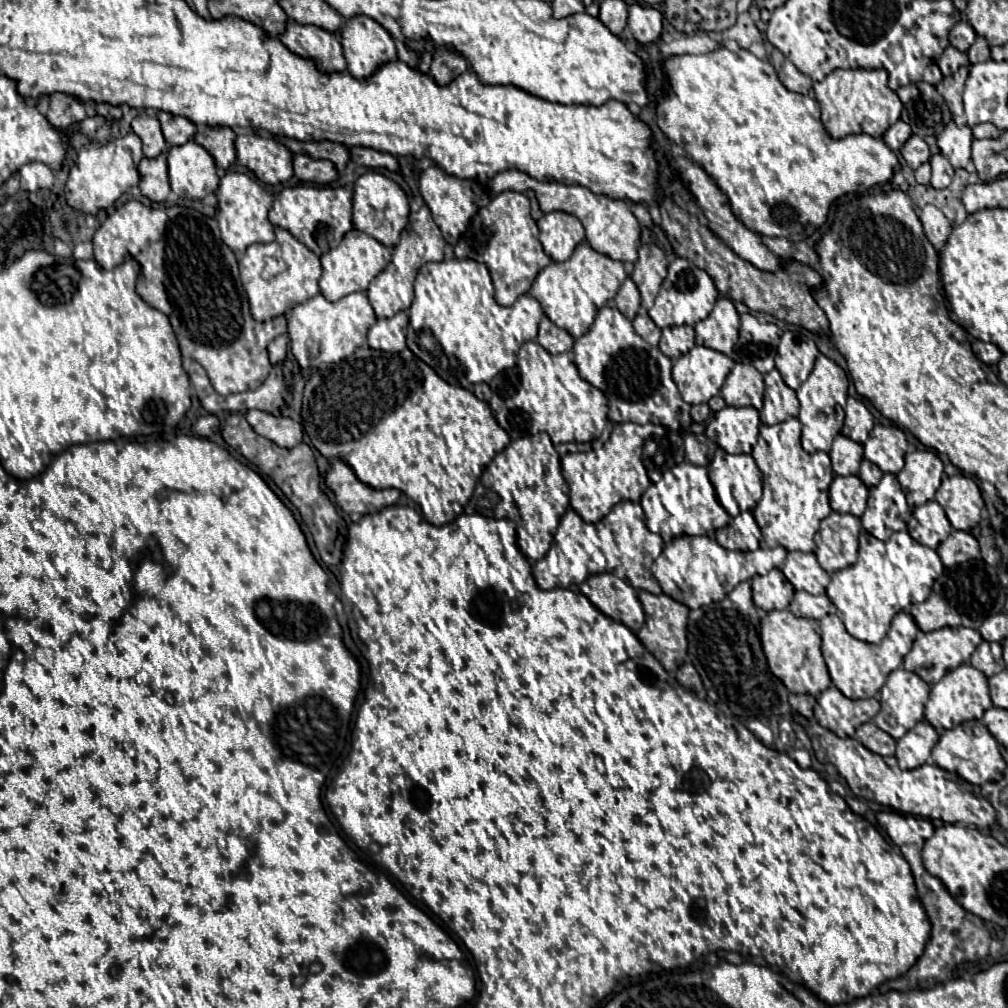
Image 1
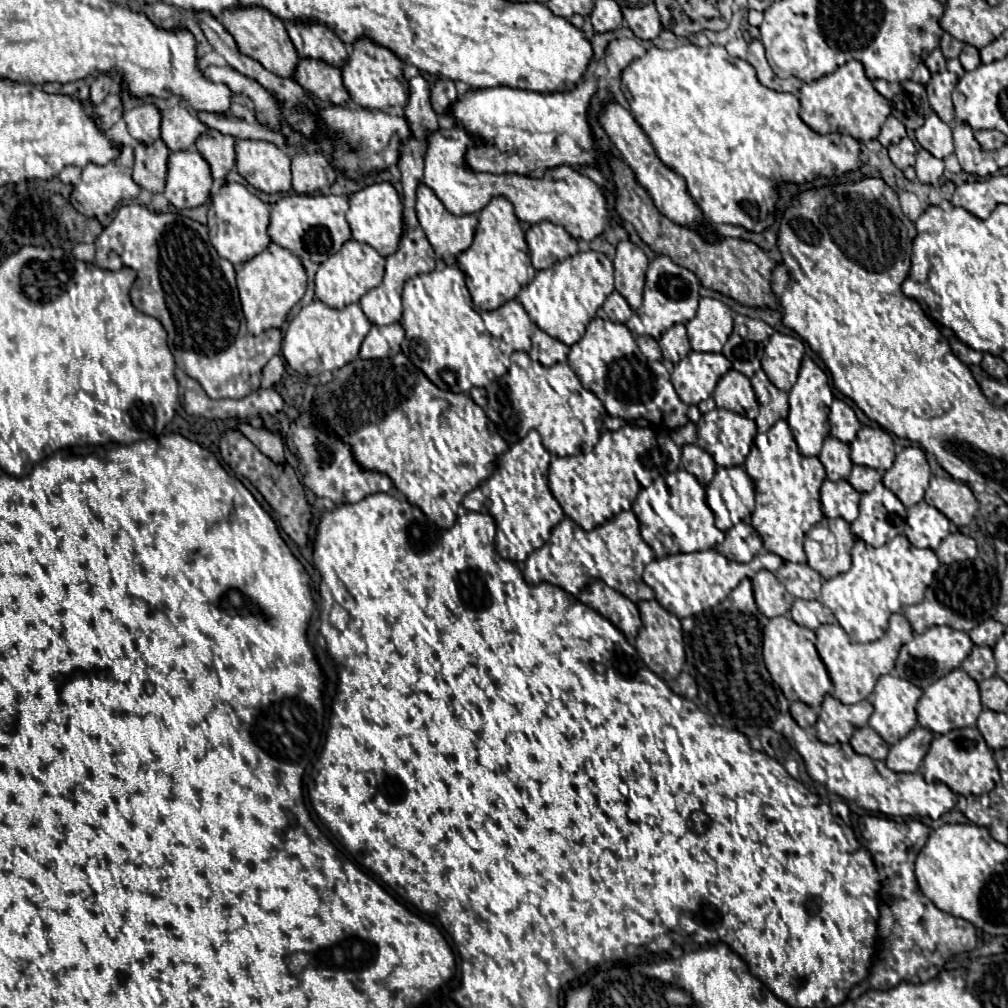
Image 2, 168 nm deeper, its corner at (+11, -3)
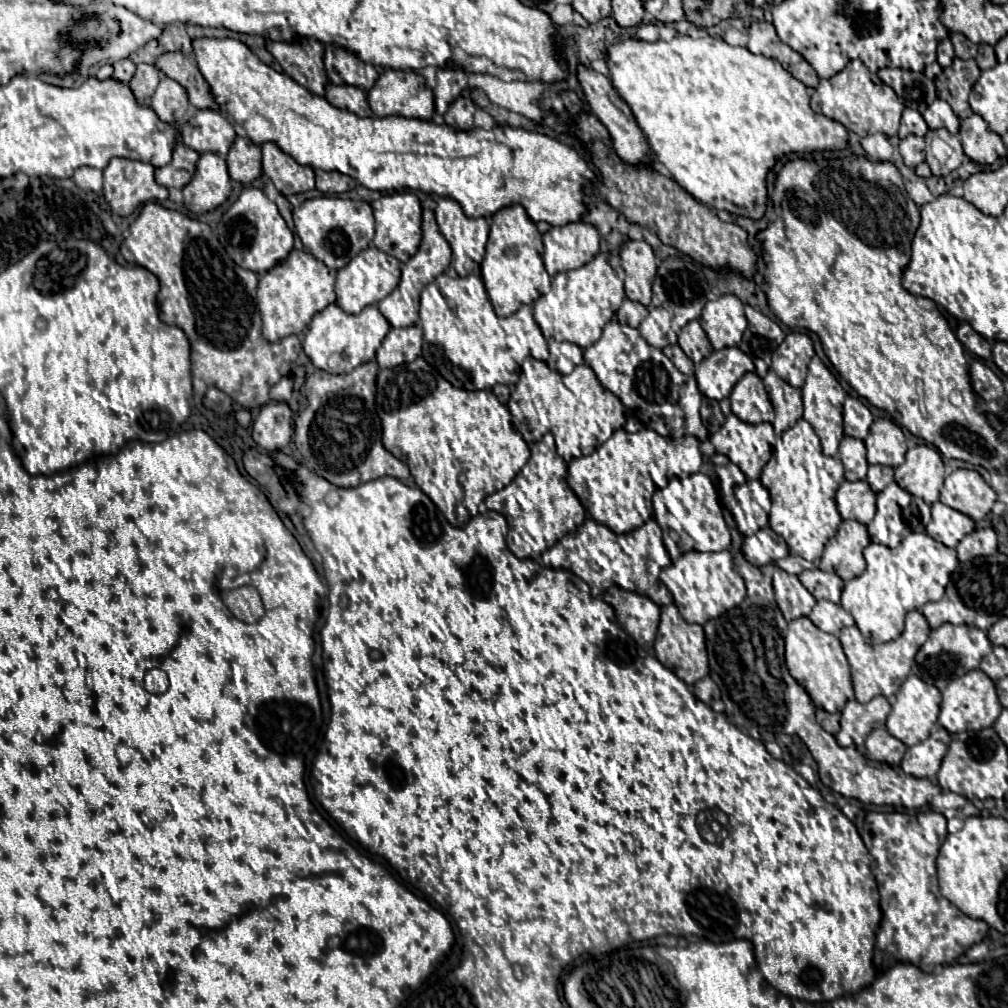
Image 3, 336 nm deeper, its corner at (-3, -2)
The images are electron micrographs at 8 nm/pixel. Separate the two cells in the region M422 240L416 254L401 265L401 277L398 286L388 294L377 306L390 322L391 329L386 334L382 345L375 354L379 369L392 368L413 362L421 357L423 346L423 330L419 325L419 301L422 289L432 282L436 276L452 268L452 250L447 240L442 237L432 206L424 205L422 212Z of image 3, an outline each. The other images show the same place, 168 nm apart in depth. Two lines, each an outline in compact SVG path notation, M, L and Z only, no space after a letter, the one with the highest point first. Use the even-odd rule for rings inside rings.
M424 205L422 212L422 240L416 254L401 265L401 277L398 286L388 294L377 306L390 322L391 327L408 327L419 323L419 301L422 289L432 282L436 276L452 268L452 250L447 240L442 237L432 206Z
M419 323L408 327L391 327L375 354L379 369L413 362L421 357L422 346L423 330Z

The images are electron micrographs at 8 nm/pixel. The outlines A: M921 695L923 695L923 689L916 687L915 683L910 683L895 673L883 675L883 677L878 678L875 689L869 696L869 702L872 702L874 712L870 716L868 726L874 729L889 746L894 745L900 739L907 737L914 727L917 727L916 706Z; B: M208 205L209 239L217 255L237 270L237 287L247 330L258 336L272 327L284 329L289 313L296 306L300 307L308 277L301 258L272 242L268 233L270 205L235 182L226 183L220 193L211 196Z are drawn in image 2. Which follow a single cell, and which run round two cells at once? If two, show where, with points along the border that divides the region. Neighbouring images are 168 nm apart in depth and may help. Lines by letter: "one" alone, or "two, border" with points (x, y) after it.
A: one
B: two, border (272, 243), (262, 252), (246, 260), (237, 268)

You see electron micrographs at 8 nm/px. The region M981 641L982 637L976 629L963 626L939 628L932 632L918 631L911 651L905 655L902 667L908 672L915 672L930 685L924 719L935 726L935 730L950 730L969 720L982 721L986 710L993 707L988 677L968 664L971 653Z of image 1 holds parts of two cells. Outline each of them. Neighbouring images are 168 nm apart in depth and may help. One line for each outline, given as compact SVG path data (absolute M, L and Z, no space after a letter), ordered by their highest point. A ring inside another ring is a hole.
M963 626L939 628L932 632L918 631L911 651L905 655L902 667L908 672L915 672L926 684L932 685L959 665L968 663L971 653L981 641L982 637L976 629Z
M966 663L945 674L939 682L930 685L930 694L924 706L924 719L935 726L935 730L937 728L950 730L957 724L969 720L982 721L986 710L992 707L988 677L971 664Z

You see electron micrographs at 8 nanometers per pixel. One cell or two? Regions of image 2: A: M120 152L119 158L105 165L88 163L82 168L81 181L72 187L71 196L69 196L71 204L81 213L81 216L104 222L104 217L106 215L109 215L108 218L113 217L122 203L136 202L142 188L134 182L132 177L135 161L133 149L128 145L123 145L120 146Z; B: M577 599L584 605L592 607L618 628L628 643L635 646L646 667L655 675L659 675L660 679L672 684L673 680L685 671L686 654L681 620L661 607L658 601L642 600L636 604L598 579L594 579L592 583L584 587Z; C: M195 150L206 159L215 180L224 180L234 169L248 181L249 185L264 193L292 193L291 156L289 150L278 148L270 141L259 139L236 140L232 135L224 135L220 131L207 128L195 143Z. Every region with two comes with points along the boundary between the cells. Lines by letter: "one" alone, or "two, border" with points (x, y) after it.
A: one
B: two, border (637, 604), (641, 626), (635, 637), (634, 644)
C: two, border (237, 140), (234, 143), (236, 168)

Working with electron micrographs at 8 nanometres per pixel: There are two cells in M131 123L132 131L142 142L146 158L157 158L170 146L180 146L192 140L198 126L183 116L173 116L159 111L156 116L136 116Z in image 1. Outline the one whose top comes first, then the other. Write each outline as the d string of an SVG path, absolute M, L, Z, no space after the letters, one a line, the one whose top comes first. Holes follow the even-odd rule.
M159 111L157 114L161 131L168 147L180 146L192 140L198 126L183 116L173 116L167 112Z
M138 115L132 121L132 131L142 142L144 157L153 159L166 152L168 144L163 137L158 117L149 116L145 118Z

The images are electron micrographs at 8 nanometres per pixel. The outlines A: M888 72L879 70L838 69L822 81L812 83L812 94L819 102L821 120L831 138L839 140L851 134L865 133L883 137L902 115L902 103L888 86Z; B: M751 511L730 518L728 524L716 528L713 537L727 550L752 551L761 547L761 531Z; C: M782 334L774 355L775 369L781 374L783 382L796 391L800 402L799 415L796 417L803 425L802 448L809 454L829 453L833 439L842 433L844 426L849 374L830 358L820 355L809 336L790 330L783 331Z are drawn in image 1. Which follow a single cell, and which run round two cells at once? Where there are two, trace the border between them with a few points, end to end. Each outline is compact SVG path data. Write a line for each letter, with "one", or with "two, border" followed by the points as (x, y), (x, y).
A: one
B: one
C: two, border (820, 355), (809, 373), (796, 391)

